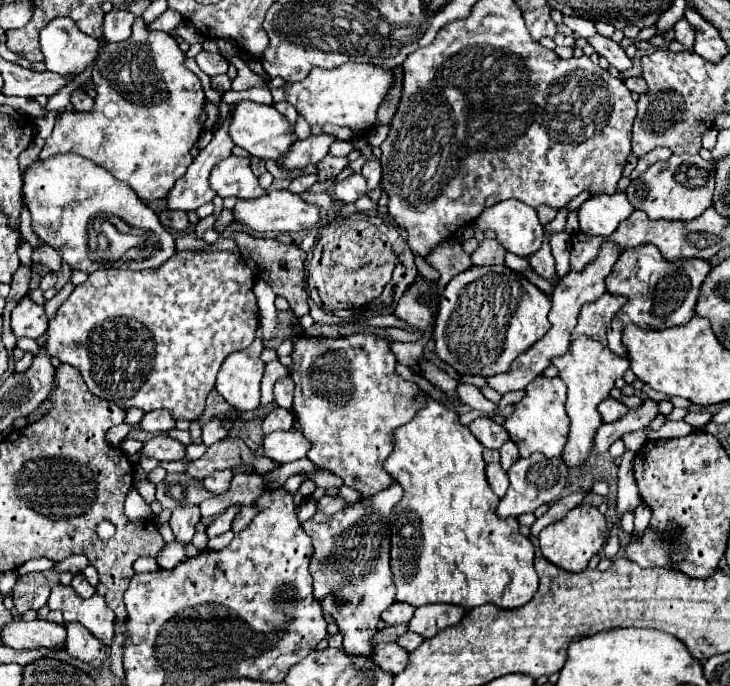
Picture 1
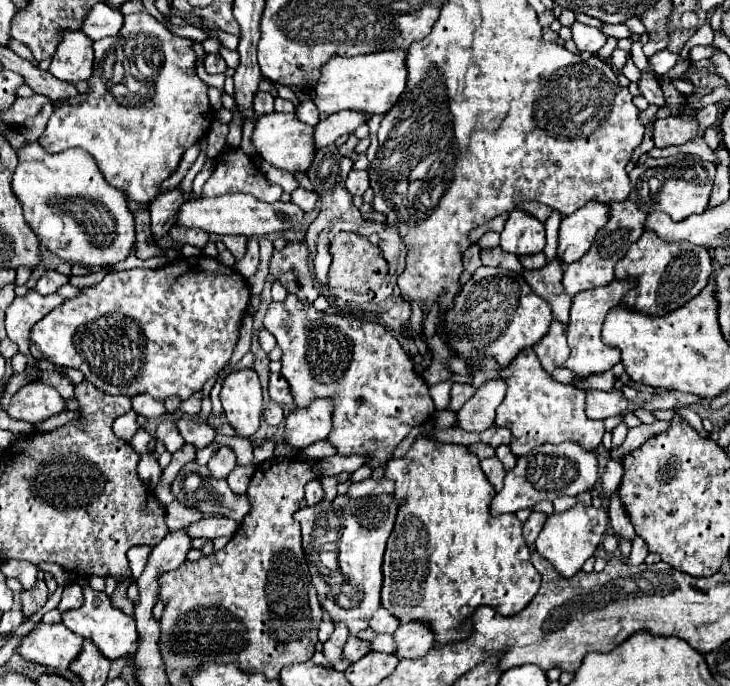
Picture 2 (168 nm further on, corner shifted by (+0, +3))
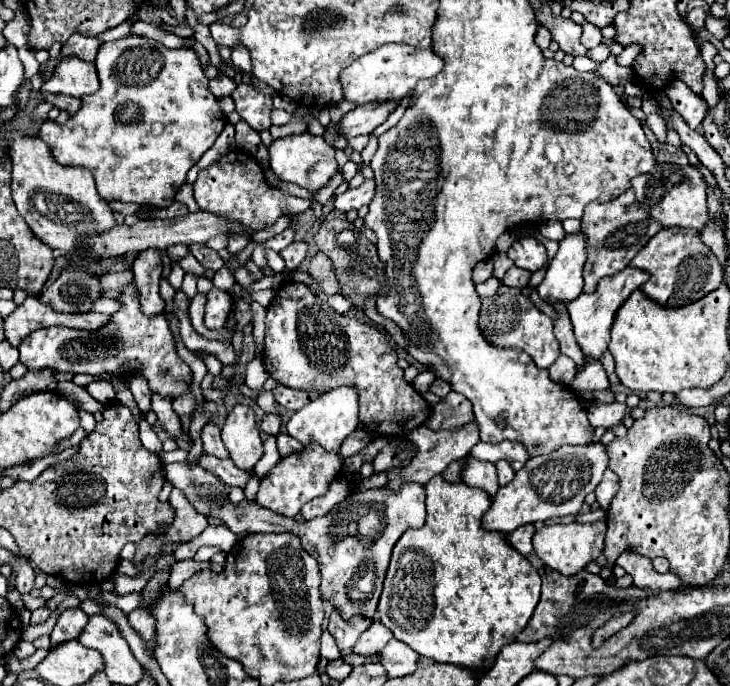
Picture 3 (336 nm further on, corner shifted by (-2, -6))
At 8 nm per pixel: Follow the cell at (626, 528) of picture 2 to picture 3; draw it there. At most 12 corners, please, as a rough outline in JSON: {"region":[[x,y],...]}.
{"region":[[624,552],[616,560],[634,586],[654,596],[688,590],[672,572],[658,574],[650,558]]}

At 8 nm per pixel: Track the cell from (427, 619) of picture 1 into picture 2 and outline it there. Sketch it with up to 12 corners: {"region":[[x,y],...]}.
{"region":[[426,621],[396,629],[396,655],[416,659],[434,645]]}

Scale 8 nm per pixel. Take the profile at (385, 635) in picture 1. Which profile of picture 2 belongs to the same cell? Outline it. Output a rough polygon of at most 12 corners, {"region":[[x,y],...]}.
{"region":[[350,637],[344,645],[344,657],[358,661],[370,651],[370,643]]}

